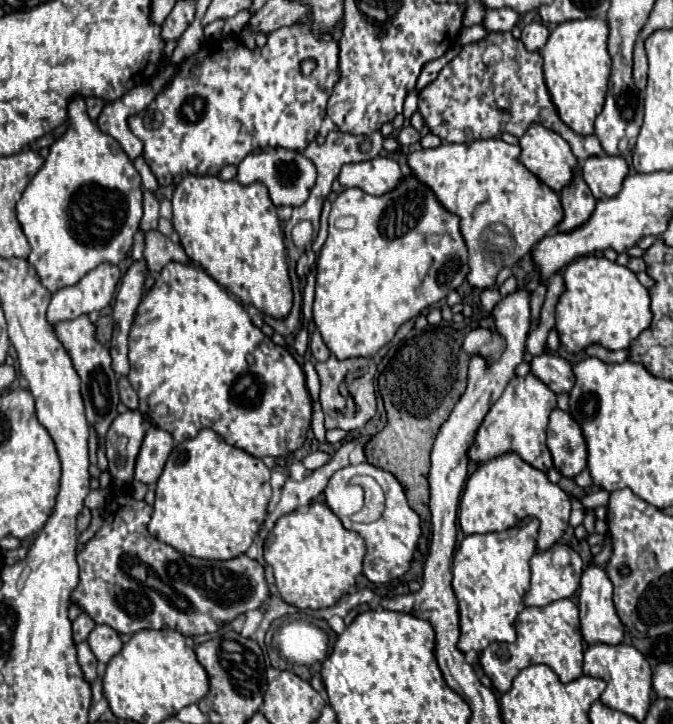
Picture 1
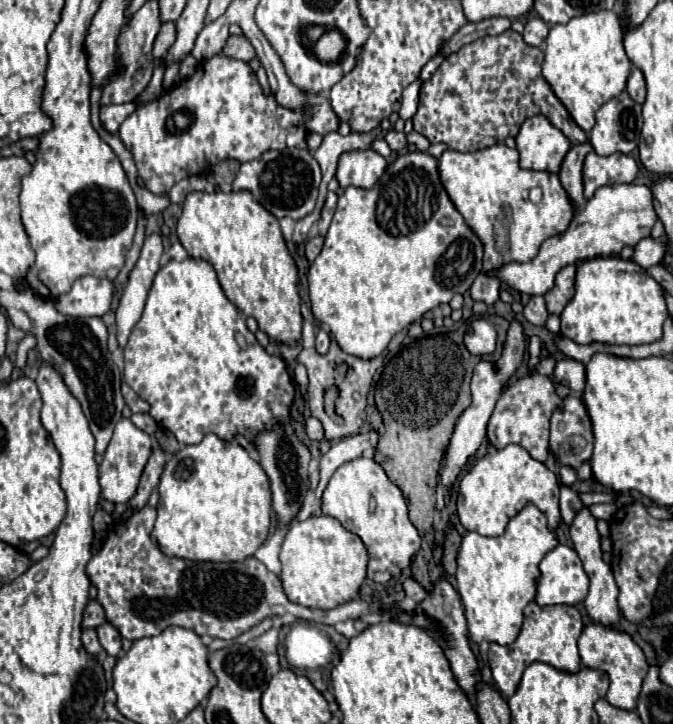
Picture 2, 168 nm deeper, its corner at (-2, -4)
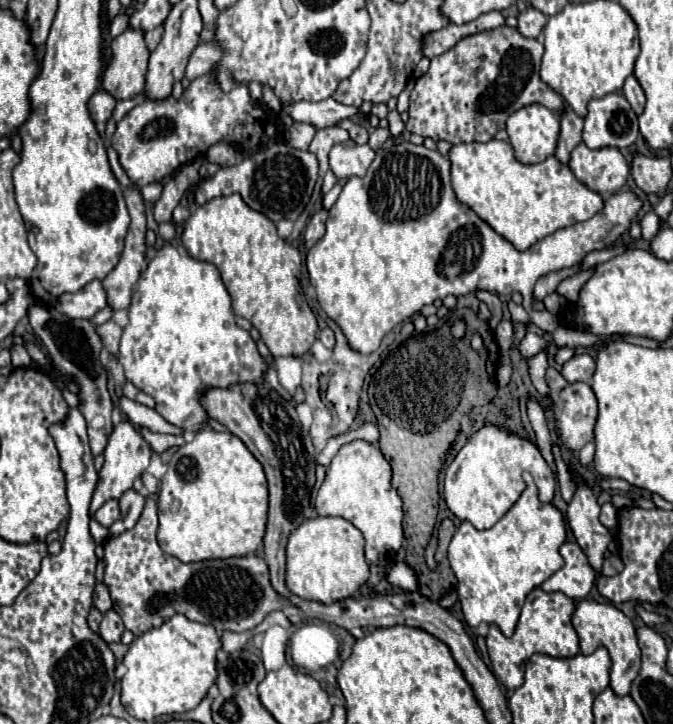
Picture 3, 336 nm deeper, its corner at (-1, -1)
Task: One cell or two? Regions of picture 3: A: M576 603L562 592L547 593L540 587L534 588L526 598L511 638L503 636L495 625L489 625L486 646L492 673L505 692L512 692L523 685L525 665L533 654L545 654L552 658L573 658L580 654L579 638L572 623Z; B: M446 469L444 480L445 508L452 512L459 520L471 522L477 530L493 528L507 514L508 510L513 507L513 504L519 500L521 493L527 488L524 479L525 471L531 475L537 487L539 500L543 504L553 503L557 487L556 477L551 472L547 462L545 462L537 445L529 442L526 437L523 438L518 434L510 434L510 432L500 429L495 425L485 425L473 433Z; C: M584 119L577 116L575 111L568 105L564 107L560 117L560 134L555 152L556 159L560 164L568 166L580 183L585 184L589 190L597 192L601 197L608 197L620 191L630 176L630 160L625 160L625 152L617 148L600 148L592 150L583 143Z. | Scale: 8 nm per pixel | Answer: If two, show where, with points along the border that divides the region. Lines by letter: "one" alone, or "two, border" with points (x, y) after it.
A: one
B: one
C: two, border (581, 140), (570, 152), (568, 165)

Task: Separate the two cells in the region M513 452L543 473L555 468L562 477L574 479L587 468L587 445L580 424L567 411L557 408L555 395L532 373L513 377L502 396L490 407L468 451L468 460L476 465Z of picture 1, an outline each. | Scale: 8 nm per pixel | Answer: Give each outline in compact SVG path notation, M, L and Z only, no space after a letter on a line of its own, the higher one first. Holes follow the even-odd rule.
M532 373L513 377L502 396L484 416L474 443L468 451L468 460L479 465L506 455L506 452L513 452L535 469L548 472L554 468L552 454L547 447L549 417L554 409L557 409L557 395L546 387L542 380L538 380Z
M557 408L550 414L547 447L562 477L574 479L587 468L587 445L580 424L567 411Z

